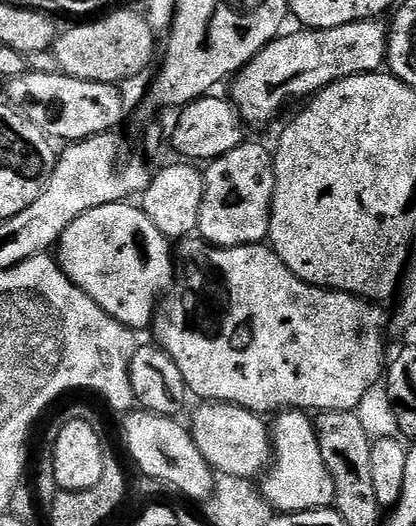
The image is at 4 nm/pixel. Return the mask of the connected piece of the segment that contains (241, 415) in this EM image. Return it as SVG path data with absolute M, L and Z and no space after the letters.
M202 402L197 405L194 417L188 420L188 427L200 454L209 462L210 467L215 473L226 476L239 476L240 479L246 480L249 476L255 478L263 475L264 469L269 465L272 459L272 432L261 415L256 412L249 412L247 408L241 408L235 404L224 404L221 402Z

